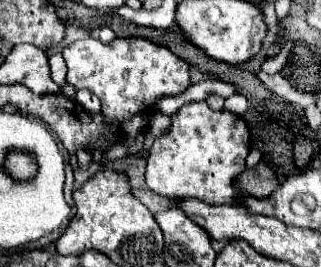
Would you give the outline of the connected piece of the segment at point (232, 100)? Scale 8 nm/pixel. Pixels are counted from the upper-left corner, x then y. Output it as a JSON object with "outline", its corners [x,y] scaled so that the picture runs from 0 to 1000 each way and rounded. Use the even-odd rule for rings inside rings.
{"outline":[[[720,360],[701,371],[698,412],[754,434],[776,404],[776,386],[763,363]]]}

